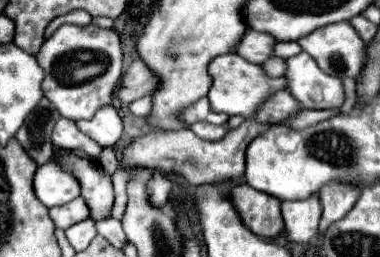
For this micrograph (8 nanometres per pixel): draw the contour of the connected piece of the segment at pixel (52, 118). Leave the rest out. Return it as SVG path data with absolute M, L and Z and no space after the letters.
M42 99L40 105L28 115L24 125L16 133L16 139L20 141L20 145L38 165L48 163L54 155L50 135L58 117L60 113L56 111L56 107L48 99Z

